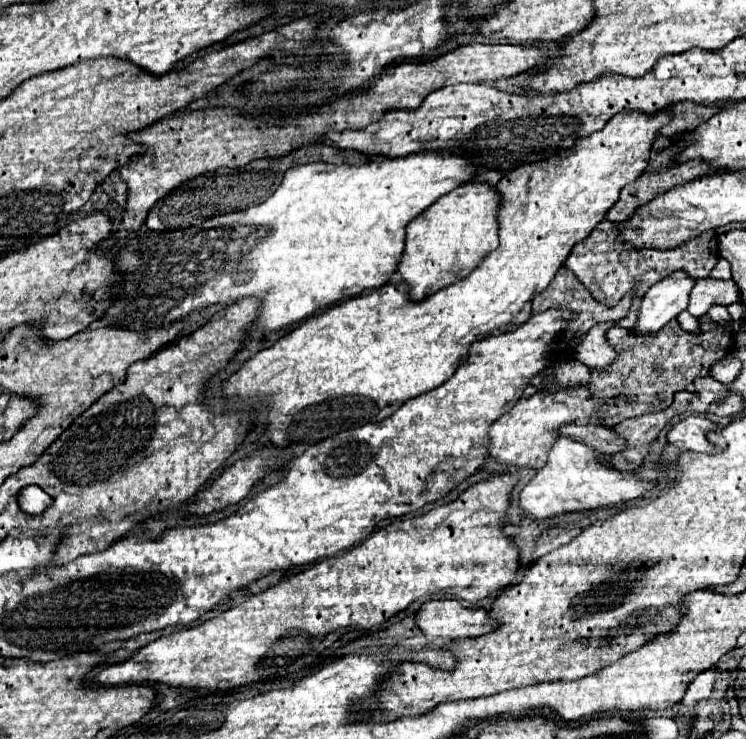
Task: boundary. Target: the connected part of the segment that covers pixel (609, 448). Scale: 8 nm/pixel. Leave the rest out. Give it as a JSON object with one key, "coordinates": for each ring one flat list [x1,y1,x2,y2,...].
{"coordinates":[[564,425,560,429,562,435,574,437,600,453,620,453,626,449,626,439,618,437,612,427,606,425]]}

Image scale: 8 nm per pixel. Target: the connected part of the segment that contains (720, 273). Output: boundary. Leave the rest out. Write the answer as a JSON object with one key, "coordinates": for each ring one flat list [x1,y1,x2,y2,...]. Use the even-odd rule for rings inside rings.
{"coordinates":[[720,259,718,265,712,269,710,277,712,279,730,279,730,265,728,265,728,261,726,259]]}

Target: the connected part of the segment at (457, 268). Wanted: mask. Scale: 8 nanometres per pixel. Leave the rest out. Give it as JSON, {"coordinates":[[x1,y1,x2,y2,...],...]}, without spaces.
{"coordinates":[[466,183,440,197,406,227,406,247,398,263,402,281,410,285,410,297,420,301,438,289,466,277,482,259,498,247,500,193,488,183]]}

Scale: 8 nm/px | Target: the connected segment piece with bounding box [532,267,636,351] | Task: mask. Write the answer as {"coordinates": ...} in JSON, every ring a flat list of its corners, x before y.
{"coordinates":[[562,267,562,269,556,273,556,277,550,281,550,285,548,285,540,295,534,297,534,301,532,301,532,315,550,309,550,307,562,307,562,305,564,305,564,307,570,307,576,317,574,317,574,321,570,321,570,325,568,325,568,329,566,329,564,335,574,335,574,337,562,339,560,349,562,349,562,351,572,351,572,349,582,341,582,335,584,335,592,325,596,325,596,323,600,323,600,321,606,321,606,319,608,319,608,321,618,321,618,319,626,317,626,313,630,311,630,305,632,305,632,299,634,299,634,297,636,297,636,293,630,291,630,293,626,293,626,297,622,297,620,305,606,307,606,305,594,301,594,297,590,295,590,291,578,281,578,277,576,277,570,269]]}

